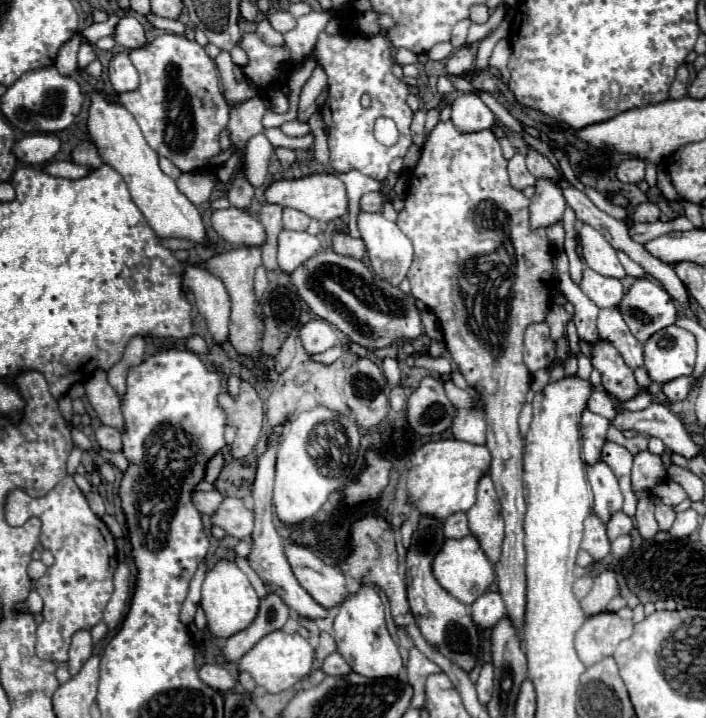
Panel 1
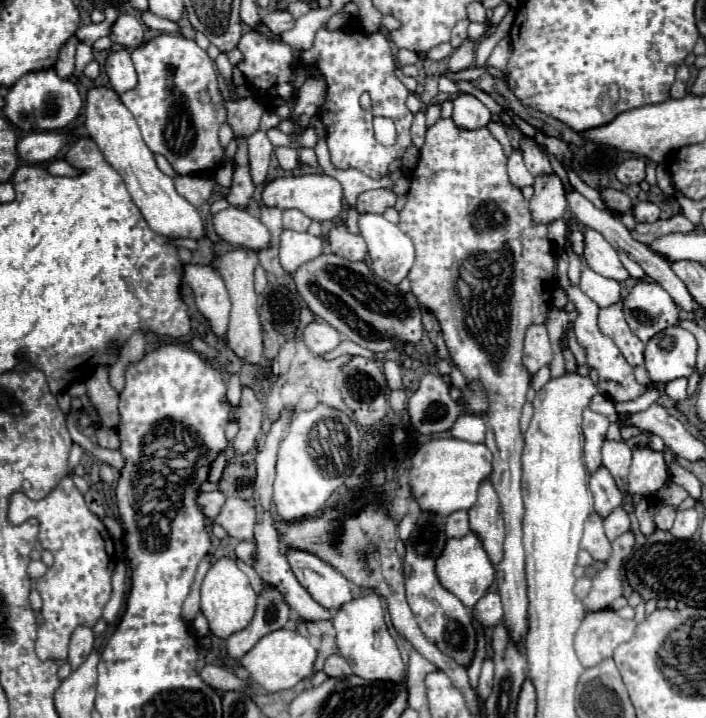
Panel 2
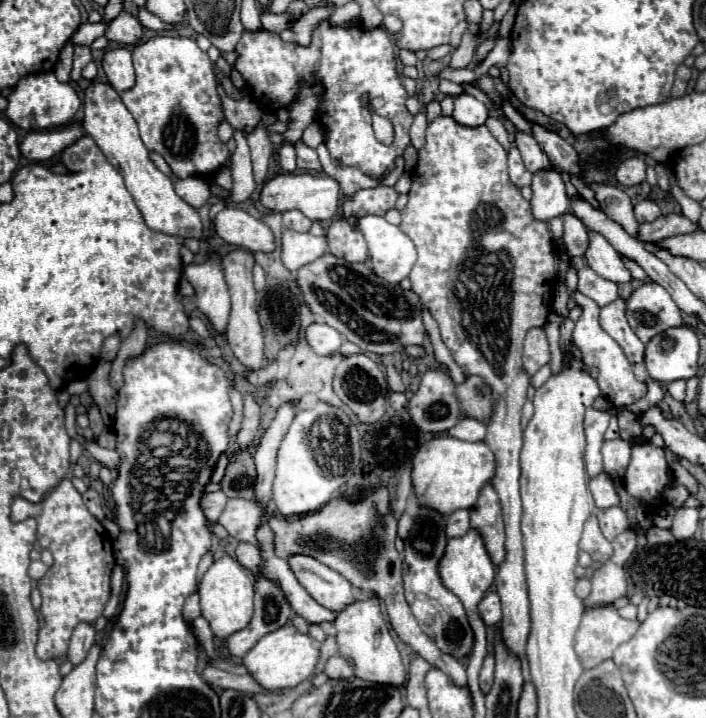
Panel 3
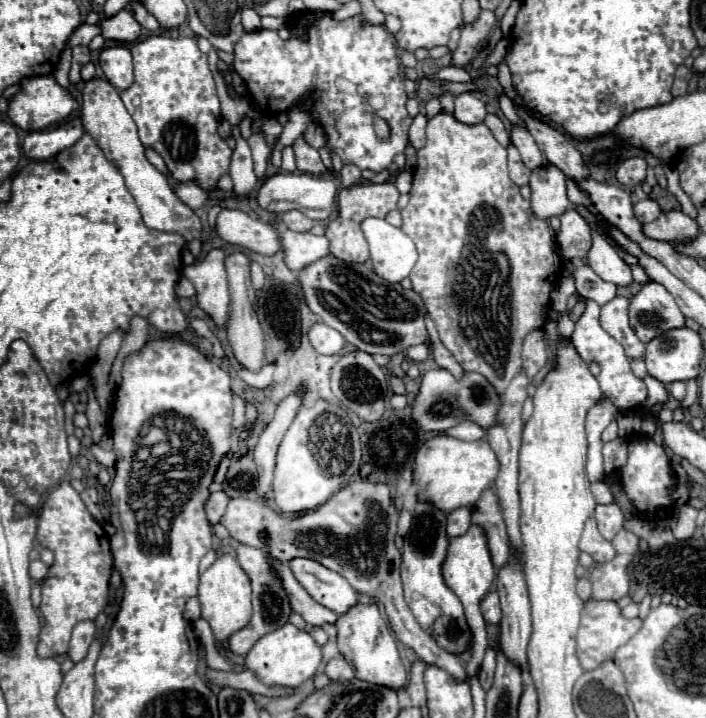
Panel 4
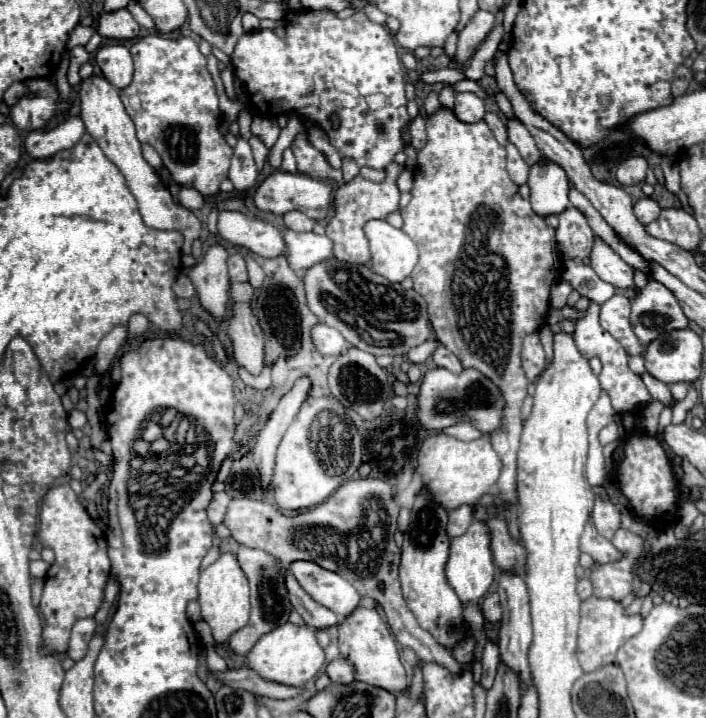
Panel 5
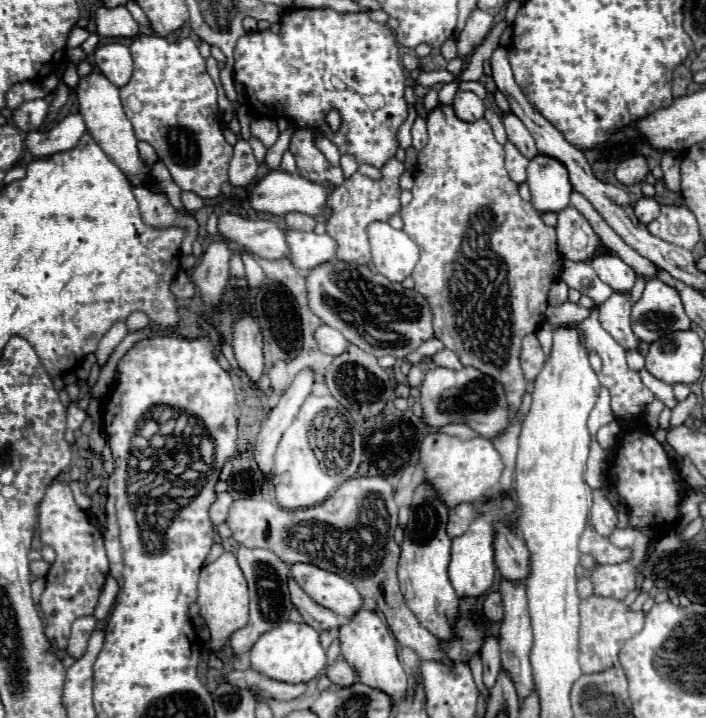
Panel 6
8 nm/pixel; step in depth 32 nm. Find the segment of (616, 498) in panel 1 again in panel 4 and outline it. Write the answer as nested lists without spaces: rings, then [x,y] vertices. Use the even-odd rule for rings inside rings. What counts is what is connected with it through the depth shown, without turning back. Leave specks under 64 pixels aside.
[[[604,480],[592,484],[592,494],[594,494],[596,502],[600,502],[600,504],[610,504],[612,502],[612,492],[610,492],[610,488]]]

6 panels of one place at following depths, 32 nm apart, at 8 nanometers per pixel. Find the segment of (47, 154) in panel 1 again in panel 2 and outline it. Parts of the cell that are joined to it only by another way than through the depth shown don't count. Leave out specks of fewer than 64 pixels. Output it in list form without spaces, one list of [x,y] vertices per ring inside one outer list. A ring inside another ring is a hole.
[[[30,132],[18,142],[18,154],[30,164],[50,162],[62,146],[72,138],[72,132]]]

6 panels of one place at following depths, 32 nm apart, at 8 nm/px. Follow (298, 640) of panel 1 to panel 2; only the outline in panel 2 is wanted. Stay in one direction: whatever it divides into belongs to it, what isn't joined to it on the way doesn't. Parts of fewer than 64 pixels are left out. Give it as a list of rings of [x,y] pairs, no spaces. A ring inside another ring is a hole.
[[[274,630],[268,636],[264,636],[242,660],[240,664],[250,672],[252,680],[264,688],[266,692],[280,692],[286,688],[294,688],[300,680],[310,678],[314,674],[314,662],[316,662],[318,650],[312,646],[312,642],[298,634],[296,630]]]

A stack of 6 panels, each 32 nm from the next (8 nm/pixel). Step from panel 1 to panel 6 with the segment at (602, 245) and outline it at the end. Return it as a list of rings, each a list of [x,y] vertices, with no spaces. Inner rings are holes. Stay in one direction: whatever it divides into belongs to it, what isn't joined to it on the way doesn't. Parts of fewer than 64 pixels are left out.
[[[600,254],[592,260],[592,268],[596,270],[598,278],[614,292],[630,292],[636,282],[636,272],[616,254]]]

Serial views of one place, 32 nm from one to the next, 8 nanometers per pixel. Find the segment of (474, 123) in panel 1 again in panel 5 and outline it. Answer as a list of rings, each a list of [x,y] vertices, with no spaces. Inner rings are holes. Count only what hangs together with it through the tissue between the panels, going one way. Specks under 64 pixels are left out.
[[[462,92],[462,94],[456,94],[454,114],[462,122],[478,122],[484,118],[486,108],[484,108],[484,102],[476,94]]]

